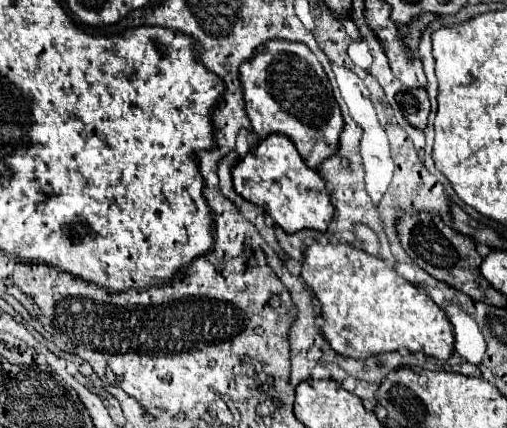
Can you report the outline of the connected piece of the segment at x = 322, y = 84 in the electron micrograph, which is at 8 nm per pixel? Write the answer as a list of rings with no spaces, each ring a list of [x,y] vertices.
[[[279,38],[263,42],[253,56],[241,64],[239,82],[251,128],[259,138],[267,138],[269,134],[289,136],[309,168],[317,168],[337,150],[343,116],[323,66],[305,44]]]

